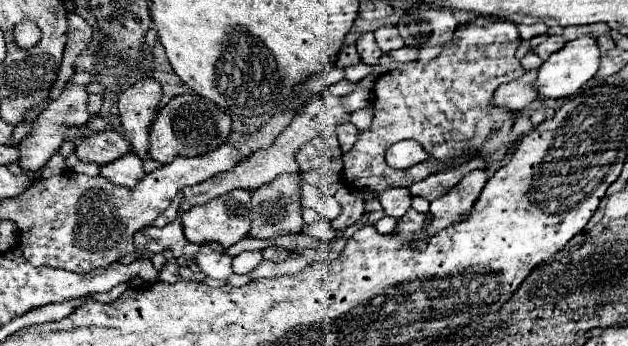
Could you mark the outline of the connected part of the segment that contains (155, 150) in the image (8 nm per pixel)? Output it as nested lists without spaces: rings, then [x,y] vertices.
[[[198,94],[174,96],[162,110],[158,110],[156,120],[150,126],[150,146],[148,158],[162,164],[172,162],[176,156],[198,156],[222,146],[230,134],[230,116],[222,112],[214,102]]]

